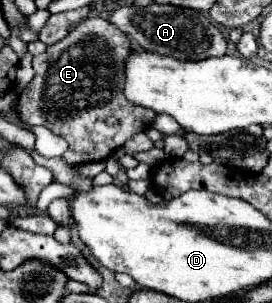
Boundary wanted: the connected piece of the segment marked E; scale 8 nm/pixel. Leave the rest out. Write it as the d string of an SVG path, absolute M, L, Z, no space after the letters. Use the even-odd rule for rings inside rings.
M87 18L75 24L75 28L61 42L47 46L45 54L33 58L35 78L19 96L19 114L27 126L45 126L53 134L69 142L69 148L63 154L63 160L67 164L75 166L75 164L105 160L117 148L121 148L125 140L129 140L137 132L147 130L149 124L155 120L153 110L145 110L143 106L133 106L125 98L125 94L121 94L121 86L125 86L125 58L129 58L129 50L133 50L133 44L109 20Z

